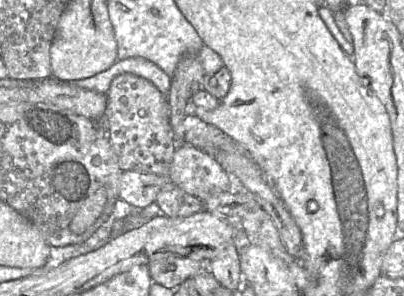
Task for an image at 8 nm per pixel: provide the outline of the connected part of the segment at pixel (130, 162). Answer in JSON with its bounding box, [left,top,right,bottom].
[106,73,176,176]

